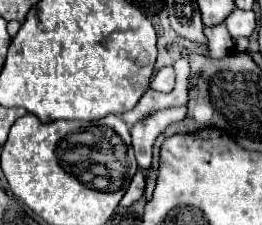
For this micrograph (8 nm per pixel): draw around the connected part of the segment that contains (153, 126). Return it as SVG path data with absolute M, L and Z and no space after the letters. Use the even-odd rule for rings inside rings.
M179 106L179 108L165 108L159 110L157 114L151 114L149 118L137 122L131 128L131 138L133 138L133 150L135 150L135 158L141 170L147 170L151 166L151 158L153 158L153 144L157 140L157 136L173 122L179 122L185 118L187 108Z

